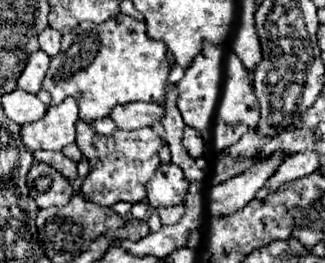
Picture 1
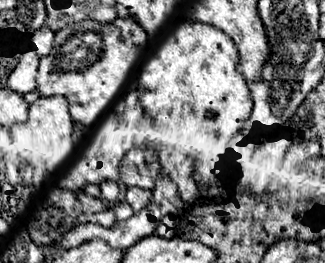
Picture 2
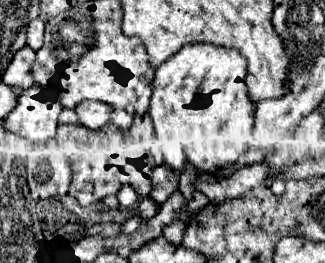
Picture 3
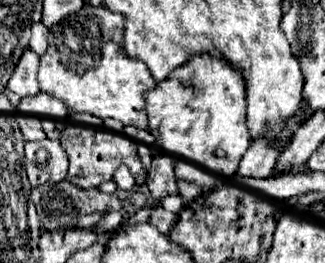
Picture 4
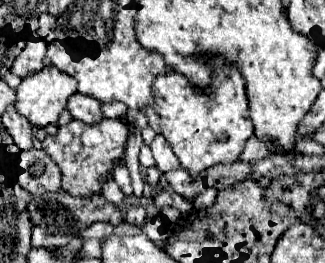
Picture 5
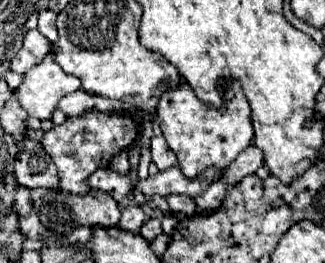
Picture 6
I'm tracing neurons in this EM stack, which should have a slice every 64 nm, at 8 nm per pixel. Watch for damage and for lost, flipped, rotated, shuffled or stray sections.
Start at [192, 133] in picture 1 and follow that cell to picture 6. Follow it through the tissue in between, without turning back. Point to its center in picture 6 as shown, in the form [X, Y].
[162, 156]

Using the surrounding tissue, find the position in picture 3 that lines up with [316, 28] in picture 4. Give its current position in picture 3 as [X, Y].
[310, 19]

